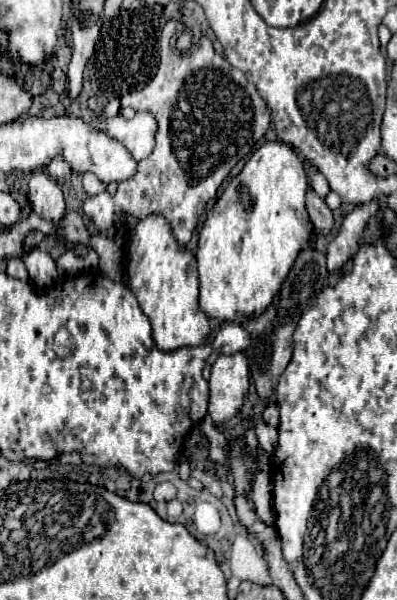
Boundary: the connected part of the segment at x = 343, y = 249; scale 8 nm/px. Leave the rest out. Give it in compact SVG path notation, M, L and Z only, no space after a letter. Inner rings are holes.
M371 201L371 205L355 207L341 223L337 237L327 247L327 269L337 271L345 261L349 261L359 249L359 237L367 225L367 219L379 211L379 205Z

